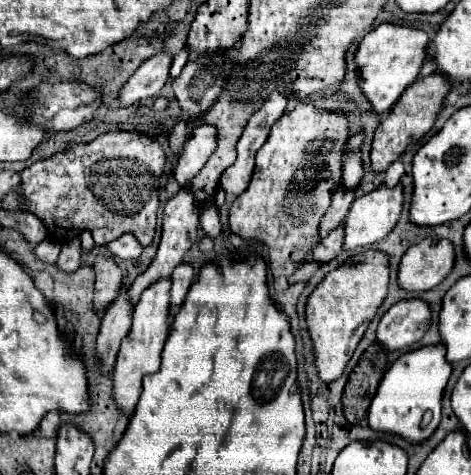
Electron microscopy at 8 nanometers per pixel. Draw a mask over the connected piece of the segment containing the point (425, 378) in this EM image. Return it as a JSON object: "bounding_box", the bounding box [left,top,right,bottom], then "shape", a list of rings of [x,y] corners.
{"bounding_box":[367,345,451,445],"shape":[[[431,345],[401,355],[385,373],[371,401],[367,421],[373,431],[403,437],[411,445],[429,439],[441,423],[441,397],[451,375],[451,365],[445,361],[445,347]]]}

